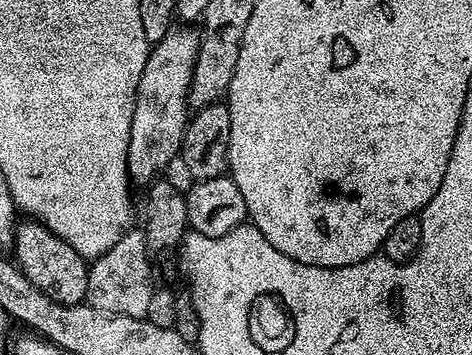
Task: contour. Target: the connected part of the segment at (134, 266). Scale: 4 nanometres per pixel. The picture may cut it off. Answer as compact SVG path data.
M130 229L125 232L107 253L89 263L87 277L87 293L85 303L108 315L145 318L147 305L151 305L151 297L155 290L153 284L153 267L149 264L151 254L145 247L145 232L141 229Z

